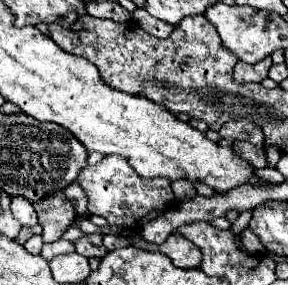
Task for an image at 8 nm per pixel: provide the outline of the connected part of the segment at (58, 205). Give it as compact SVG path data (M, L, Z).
M61 190L41 198L41 202L33 202L33 206L39 216L39 224L43 228L41 234L43 242L59 240L77 216L73 204L67 200L67 196Z

